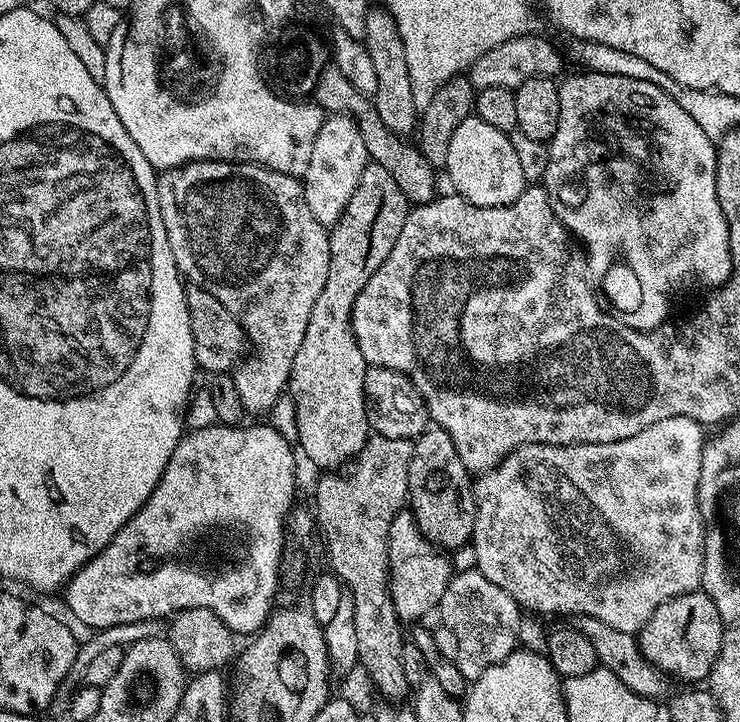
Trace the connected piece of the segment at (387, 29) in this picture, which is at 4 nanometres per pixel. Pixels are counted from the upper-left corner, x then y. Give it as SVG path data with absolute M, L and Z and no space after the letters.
M369 7L366 14L366 34L362 41L370 54L378 77L374 103L384 126L401 138L411 137L418 128L418 110L414 106L414 90L410 90L410 70L406 67L406 50L392 16L385 8Z

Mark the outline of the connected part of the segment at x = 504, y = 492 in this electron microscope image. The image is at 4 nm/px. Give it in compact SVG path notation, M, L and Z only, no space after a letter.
M679 416L662 418L654 426L646 426L630 438L601 444L524 444L515 448L491 472L477 475L476 525L472 531L470 549L476 555L475 571L481 572L494 586L502 586L521 609L532 612L562 612L569 618L589 616L614 626L617 630L639 633L641 626L654 614L662 602L700 588L704 565L704 523L698 510L698 482L702 470L702 454L706 443L705 429L694 419Z

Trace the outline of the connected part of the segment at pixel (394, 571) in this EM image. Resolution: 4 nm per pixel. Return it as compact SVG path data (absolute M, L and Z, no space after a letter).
M403 508L395 516L390 524L390 538L387 544L388 556L388 585L391 590L391 600L394 602L395 612L403 623L409 624L421 621L422 616L432 613L439 607L442 594L445 593L446 586L454 572L445 551L439 550L436 545L429 542L428 539L418 530L417 522L413 518L409 509Z

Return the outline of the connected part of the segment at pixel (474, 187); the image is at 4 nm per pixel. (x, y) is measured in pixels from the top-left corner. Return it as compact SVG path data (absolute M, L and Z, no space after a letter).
M474 114L454 130L454 139L450 142L450 154L446 165L448 180L453 184L455 195L461 196L464 200L469 200L474 206L506 206L514 202L524 193L526 187L522 166L518 163L518 157L514 155L511 135L502 130L494 130L494 126L482 122Z

